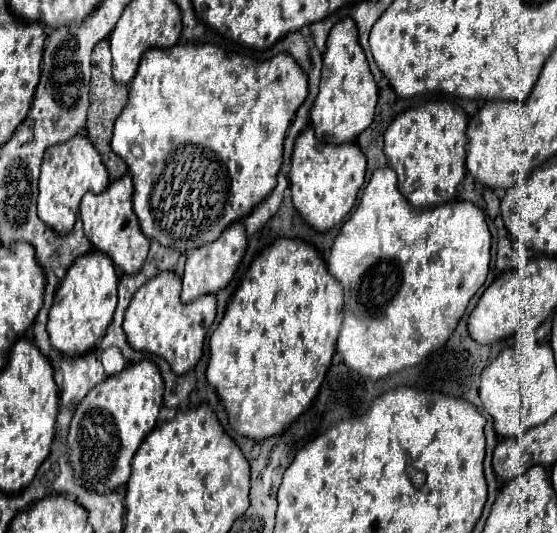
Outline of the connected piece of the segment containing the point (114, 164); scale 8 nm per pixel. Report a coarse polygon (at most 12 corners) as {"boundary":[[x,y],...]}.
{"boundary":[[110,43],[92,51],[86,131],[110,181],[128,169],[112,151],[112,125],[128,87],[110,69]]}

